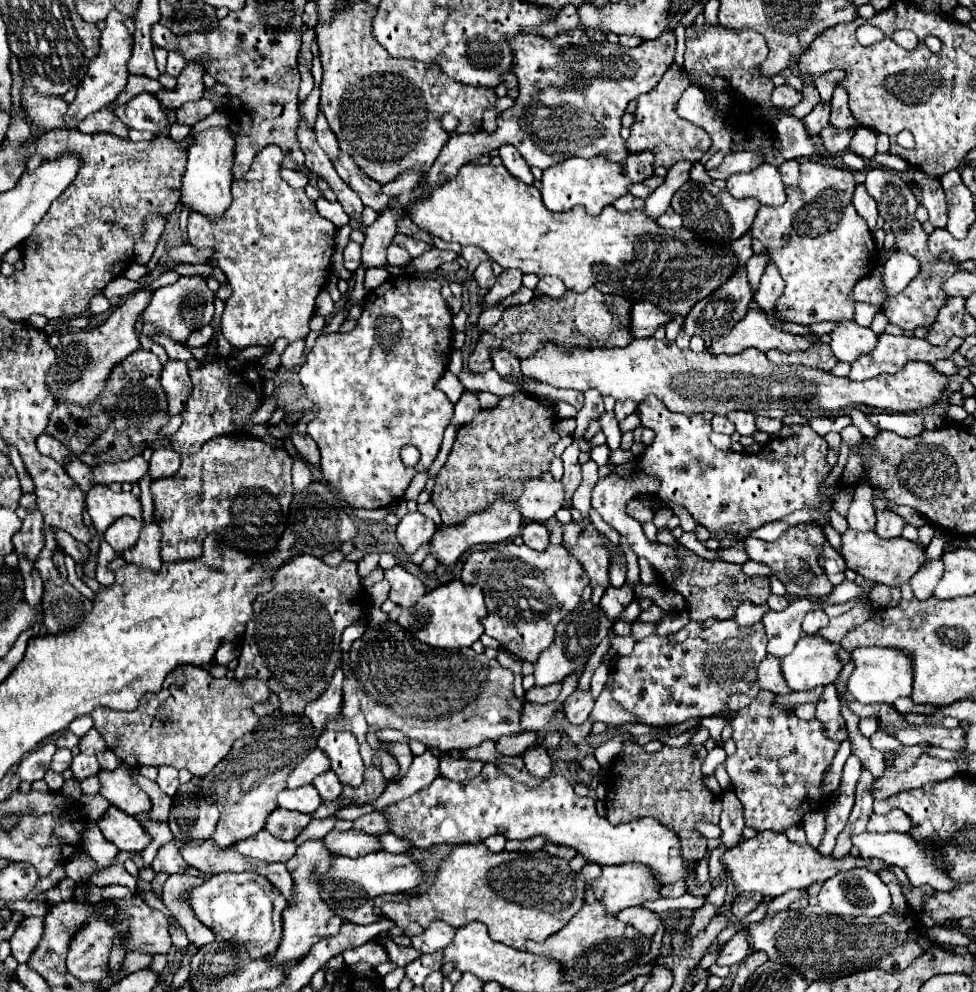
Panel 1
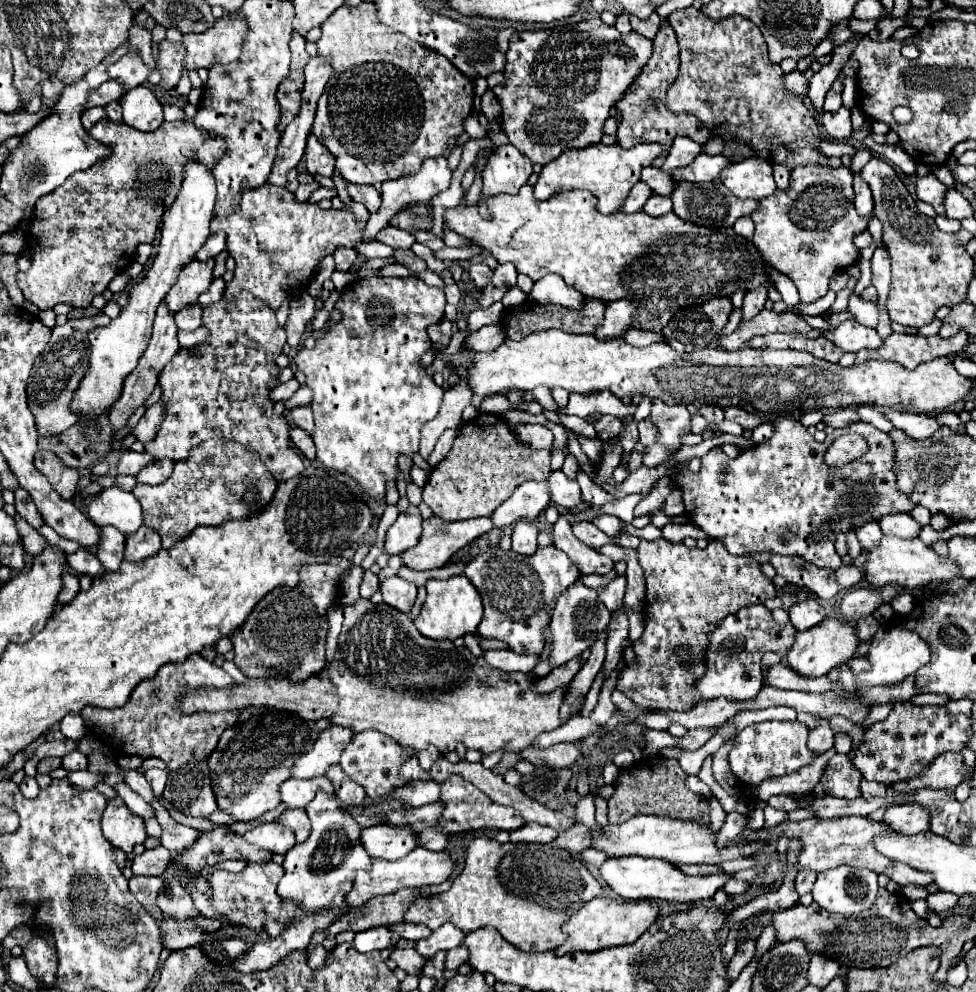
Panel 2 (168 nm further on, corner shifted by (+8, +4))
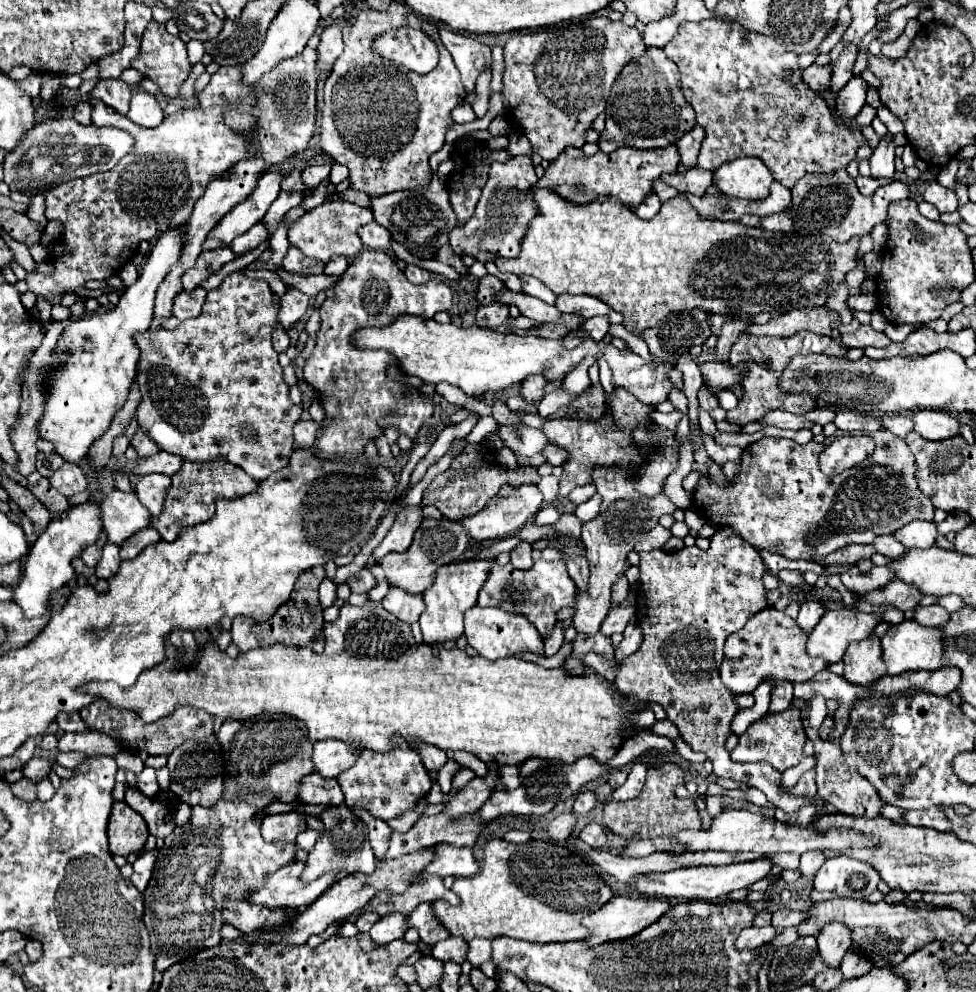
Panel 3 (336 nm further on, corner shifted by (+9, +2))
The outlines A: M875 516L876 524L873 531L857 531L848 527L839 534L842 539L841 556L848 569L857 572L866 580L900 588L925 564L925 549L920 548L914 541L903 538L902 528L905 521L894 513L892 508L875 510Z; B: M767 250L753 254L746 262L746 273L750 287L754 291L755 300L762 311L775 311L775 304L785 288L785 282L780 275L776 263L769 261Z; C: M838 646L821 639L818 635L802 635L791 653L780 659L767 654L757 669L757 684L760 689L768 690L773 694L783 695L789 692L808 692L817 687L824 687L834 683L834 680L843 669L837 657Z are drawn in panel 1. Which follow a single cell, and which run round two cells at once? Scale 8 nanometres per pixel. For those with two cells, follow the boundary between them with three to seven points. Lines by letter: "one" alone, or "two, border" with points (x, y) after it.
A: two, border (873, 530), (885, 538), (901, 535)
B: two, border (769, 261), (760, 276), (754, 291)
C: two, border (780, 659), (778, 664), (780, 675), (784, 682), (793, 690)

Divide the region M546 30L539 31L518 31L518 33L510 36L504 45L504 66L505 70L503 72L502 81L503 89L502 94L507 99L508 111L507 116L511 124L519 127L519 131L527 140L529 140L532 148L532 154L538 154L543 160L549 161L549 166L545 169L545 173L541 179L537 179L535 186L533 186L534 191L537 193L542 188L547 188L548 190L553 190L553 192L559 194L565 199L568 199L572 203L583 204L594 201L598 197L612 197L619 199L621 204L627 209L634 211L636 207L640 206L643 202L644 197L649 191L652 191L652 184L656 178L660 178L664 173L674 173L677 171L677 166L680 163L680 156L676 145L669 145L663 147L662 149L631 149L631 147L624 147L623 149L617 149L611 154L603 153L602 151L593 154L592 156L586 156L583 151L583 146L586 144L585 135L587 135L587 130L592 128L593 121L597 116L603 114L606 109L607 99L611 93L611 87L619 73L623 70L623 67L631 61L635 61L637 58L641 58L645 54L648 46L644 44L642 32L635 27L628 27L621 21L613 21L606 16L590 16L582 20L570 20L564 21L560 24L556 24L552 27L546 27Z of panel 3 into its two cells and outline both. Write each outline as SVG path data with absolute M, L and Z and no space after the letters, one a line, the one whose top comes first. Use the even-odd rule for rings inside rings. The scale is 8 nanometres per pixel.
M590 16L582 20L570 20L564 21L560 24L556 24L552 27L546 27L546 30L539 31L518 31L518 33L510 36L504 45L504 66L505 70L503 72L502 81L503 89L502 94L507 99L508 111L507 116L511 124L519 127L519 131L527 140L529 140L532 148L532 154L538 154L543 160L548 160L549 163L555 161L561 153L564 152L566 148L582 148L585 141L585 135L587 135L587 130L592 128L593 121L597 116L603 114L606 109L607 99L611 93L611 87L619 73L623 70L623 67L631 61L635 61L637 58L641 58L645 54L648 46L644 44L642 32L635 27L628 27L621 21L613 21L606 16Z
M676 145L649 150L624 147L611 154L599 151L592 156L586 156L582 148L569 147L549 164L533 189L536 193L542 188L553 190L559 196L577 204L592 202L598 197L612 197L634 211L643 202L646 194L652 191L653 181L664 173L677 171L679 163L680 156Z

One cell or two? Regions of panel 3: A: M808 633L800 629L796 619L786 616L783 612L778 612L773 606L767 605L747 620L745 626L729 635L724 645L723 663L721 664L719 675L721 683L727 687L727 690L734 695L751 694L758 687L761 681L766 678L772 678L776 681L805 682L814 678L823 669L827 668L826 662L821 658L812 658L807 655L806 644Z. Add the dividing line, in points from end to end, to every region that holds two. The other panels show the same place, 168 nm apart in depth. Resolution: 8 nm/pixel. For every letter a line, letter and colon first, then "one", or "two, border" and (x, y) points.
A: one

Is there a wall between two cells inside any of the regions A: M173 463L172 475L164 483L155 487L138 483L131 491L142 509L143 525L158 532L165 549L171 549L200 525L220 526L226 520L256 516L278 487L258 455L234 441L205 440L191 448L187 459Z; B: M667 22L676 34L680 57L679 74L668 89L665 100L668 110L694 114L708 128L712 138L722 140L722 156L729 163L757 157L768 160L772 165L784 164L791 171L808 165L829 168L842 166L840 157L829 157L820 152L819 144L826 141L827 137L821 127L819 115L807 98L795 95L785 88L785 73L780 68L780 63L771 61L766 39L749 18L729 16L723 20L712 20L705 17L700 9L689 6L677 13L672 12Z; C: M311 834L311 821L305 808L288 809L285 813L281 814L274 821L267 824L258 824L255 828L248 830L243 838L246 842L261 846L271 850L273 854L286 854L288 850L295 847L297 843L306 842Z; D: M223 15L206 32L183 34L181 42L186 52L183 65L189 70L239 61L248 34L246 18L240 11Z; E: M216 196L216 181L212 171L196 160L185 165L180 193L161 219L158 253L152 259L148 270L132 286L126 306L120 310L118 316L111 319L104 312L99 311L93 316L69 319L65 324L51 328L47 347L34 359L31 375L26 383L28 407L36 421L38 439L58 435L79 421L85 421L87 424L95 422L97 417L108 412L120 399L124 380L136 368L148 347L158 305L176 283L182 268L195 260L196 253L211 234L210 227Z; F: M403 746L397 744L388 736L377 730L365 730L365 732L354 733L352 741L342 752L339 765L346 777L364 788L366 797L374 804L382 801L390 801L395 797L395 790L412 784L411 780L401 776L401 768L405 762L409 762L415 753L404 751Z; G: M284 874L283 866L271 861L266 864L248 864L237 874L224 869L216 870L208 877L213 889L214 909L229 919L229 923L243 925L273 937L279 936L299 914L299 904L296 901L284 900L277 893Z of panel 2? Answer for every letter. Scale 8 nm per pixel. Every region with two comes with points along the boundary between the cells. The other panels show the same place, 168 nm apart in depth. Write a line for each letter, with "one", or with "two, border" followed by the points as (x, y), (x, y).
A: one
B: one
C: two, border (273, 821), (289, 827), (297, 842)
D: one
E: two, border (111, 319), (87, 334), (90, 350), (87, 366), (69, 402), (78, 421)
F: one
G: one

